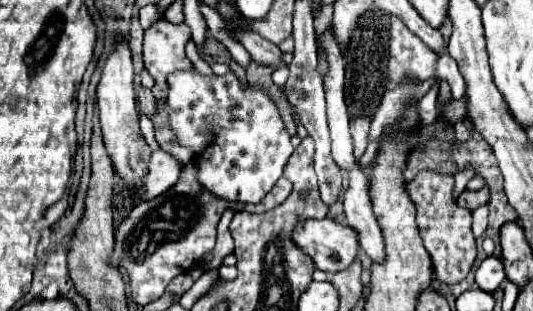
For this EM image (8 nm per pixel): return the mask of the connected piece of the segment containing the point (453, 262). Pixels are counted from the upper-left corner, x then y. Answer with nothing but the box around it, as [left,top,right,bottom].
[406,172,476,284]

